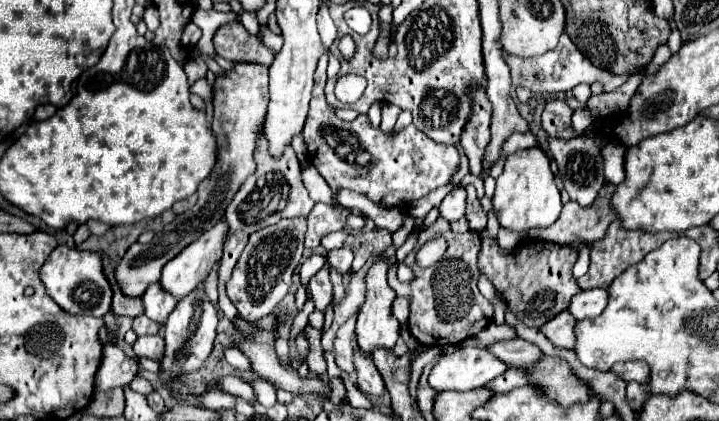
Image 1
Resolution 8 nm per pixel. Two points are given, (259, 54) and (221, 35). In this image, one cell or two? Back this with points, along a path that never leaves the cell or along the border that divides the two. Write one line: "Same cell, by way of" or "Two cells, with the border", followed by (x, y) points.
Same cell, by way of (240, 46)

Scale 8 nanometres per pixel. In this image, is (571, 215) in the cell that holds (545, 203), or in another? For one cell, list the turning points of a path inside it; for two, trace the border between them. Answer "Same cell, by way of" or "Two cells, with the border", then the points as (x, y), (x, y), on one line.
Two cells, with the border (527, 233), (531, 229), (546, 229), (552, 226), (552, 224), (556, 222), (556, 220), (560, 217), (560, 213), (561, 210), (563, 210), (563, 206)

